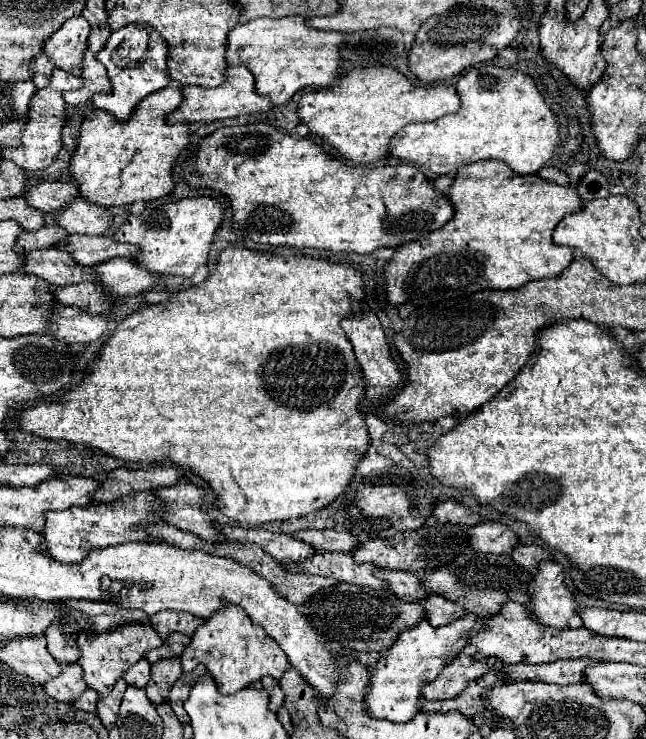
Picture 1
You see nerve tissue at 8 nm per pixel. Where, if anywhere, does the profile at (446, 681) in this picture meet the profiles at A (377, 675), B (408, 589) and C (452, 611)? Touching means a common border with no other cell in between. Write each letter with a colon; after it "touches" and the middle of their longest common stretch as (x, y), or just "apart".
A: touches (440, 672)
B: apart
C: apart

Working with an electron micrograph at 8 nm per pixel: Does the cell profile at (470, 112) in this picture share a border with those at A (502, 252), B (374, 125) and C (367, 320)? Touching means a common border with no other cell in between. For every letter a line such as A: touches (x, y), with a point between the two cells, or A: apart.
A: touches (497, 160)
B: touches (427, 121)
C: apart

